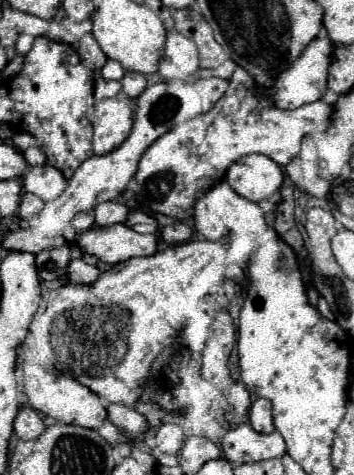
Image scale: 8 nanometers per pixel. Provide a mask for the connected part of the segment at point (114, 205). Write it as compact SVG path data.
M107 200L107 202L99 202L99 206L95 206L91 212L93 212L95 224L109 226L109 224L115 224L115 222L123 222L127 208L119 202L115 202L115 200Z

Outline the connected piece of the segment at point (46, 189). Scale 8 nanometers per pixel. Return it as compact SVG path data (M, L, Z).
M29 166L25 170L25 190L39 196L43 202L57 198L65 190L63 174L53 166Z

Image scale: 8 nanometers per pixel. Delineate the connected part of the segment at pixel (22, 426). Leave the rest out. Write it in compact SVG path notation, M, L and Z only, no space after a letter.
M25 408L19 410L17 418L15 418L15 434L21 440L33 440L43 432L43 422L41 416L33 410L33 408Z

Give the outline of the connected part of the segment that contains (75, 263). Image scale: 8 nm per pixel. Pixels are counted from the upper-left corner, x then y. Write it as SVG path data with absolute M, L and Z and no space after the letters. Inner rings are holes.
M71 260L65 272L67 272L67 278L77 284L89 284L89 282L97 280L97 276L99 276L97 268L85 264L83 260Z

